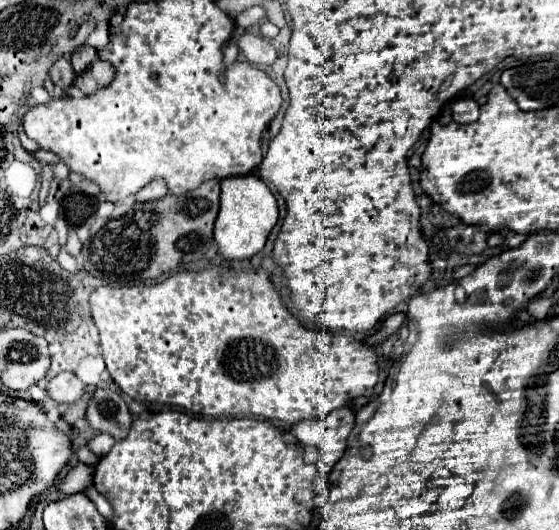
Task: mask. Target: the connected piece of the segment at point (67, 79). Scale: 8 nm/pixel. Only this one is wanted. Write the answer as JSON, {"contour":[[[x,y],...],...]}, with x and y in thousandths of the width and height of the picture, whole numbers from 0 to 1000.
{"contour":[[[116,109],[102,113],[98,125],[91,128],[91,151],[95,151],[98,162],[106,162],[106,166],[113,166],[120,174],[134,155],[134,136],[131,136],[127,117],[116,113]]]}

